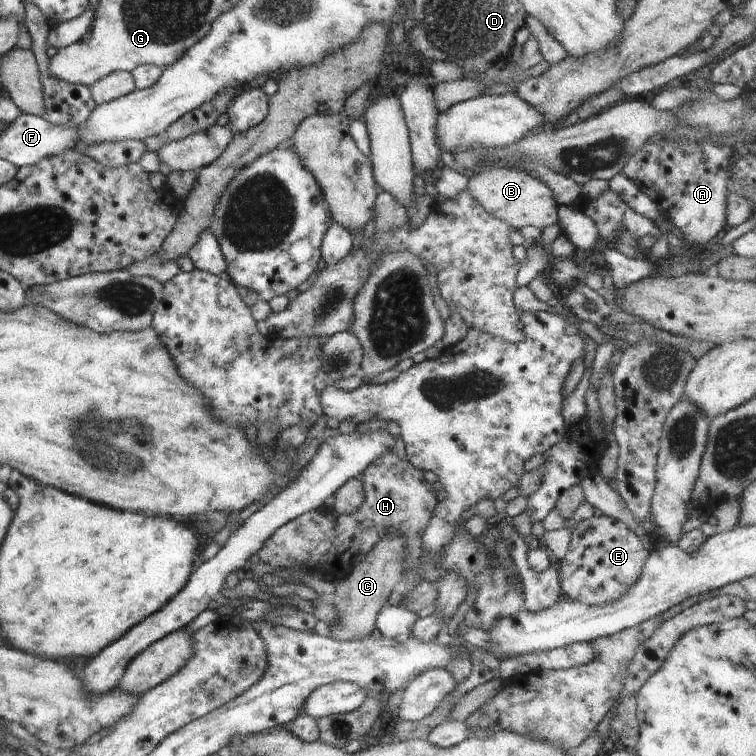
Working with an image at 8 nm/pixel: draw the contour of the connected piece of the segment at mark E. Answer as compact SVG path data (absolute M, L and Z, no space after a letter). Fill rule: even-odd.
M594 515L582 520L578 526L571 529L571 535L566 556L558 564L561 592L563 596L588 606L598 606L622 598L628 592L628 588L640 578L644 563L651 553L634 530L630 530L624 522L606 515Z

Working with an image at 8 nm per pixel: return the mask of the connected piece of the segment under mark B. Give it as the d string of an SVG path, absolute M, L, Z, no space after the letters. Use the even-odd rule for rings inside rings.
M485 165L482 171L476 169L475 175L468 182L466 190L484 210L494 214L496 218L506 222L512 228L521 229L524 226L536 226L540 230L559 223L559 204L554 200L548 186L525 170L518 170L507 165Z

